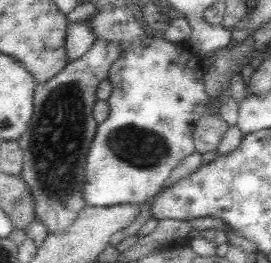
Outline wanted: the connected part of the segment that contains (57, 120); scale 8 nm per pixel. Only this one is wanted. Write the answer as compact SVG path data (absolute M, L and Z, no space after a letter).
M96 40L82 58L70 62L50 80L36 87L33 114L28 129L18 139L23 151L20 177L26 183L33 200L33 222L44 225L48 237L68 231L79 216L80 210L87 205L82 194L88 154L93 144L92 140L98 133L99 123L93 116L94 106L98 101L98 86L102 80L108 79L110 68L120 54L119 44Z

